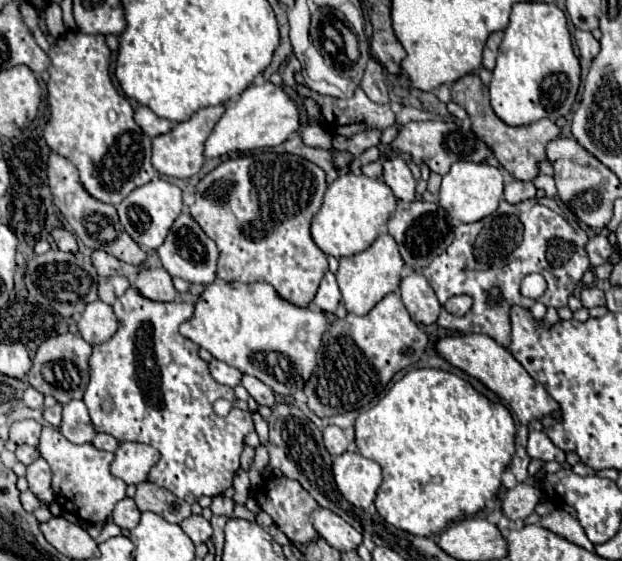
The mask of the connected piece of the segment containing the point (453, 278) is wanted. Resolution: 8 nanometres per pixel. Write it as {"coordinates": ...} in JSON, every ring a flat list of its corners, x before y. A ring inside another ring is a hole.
{"coordinates":[[501,200,499,208,495,214,479,220,479,222,471,222,471,224,459,224,455,228,455,238,451,242,451,246,439,254,437,258,433,258,433,262,423,268,423,276,427,278,429,286,435,290,439,302,441,302,441,314,437,324,451,330,451,332,481,332,489,338,493,338,497,344,507,346,511,340,511,324,509,324,509,308,519,304,523,308,531,308,535,304,535,300,521,296,519,292,519,284,521,280,531,274,531,272,539,272,543,274,543,278,547,280,547,290,541,296,545,306,567,306,567,298,573,294,577,282,581,280,583,272,589,268,589,260,587,260,587,252,585,252,585,242,587,236,581,234,573,238,565,236,563,238,551,238,551,240,521,240,517,244,517,216,521,222,529,222,531,226,535,224,551,224,551,230,557,230,557,226,553,224,567,224,567,220,563,216,557,216,557,212,545,208,545,206,537,206,535,210,529,212,521,212,517,214,517,204,509,204,505,200],[491,288,499,288,499,302,491,304,489,302,489,290],[455,294,469,294,473,296,473,308,469,314,465,316,451,316,445,310,445,302,449,296]]}

